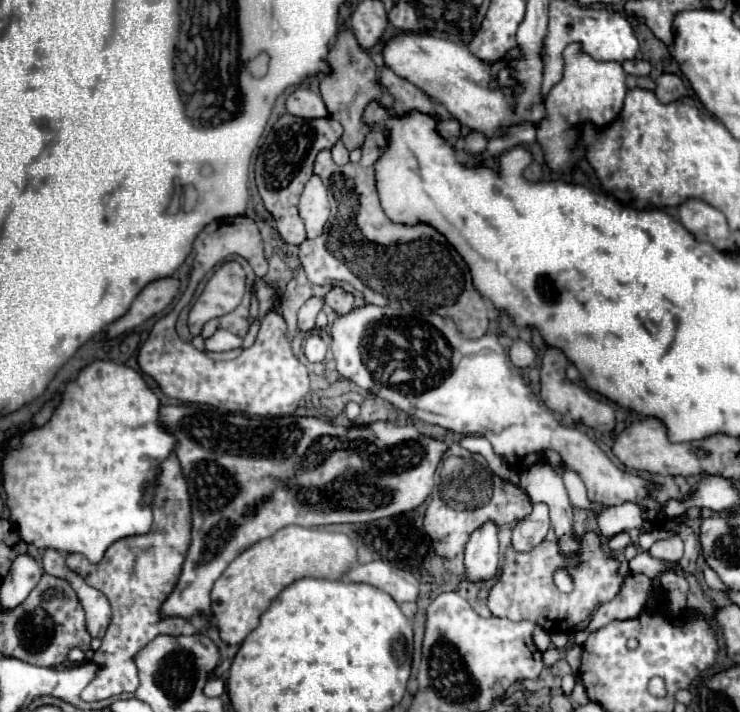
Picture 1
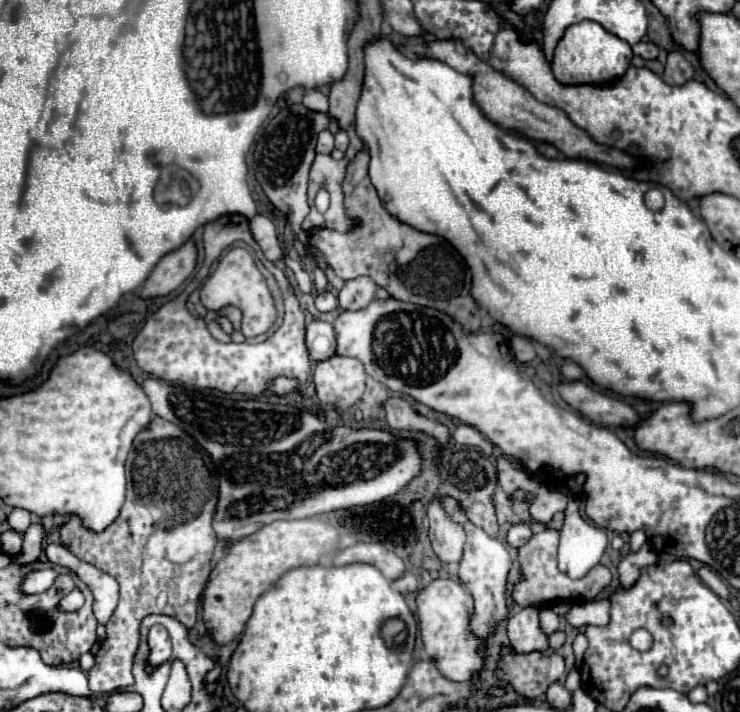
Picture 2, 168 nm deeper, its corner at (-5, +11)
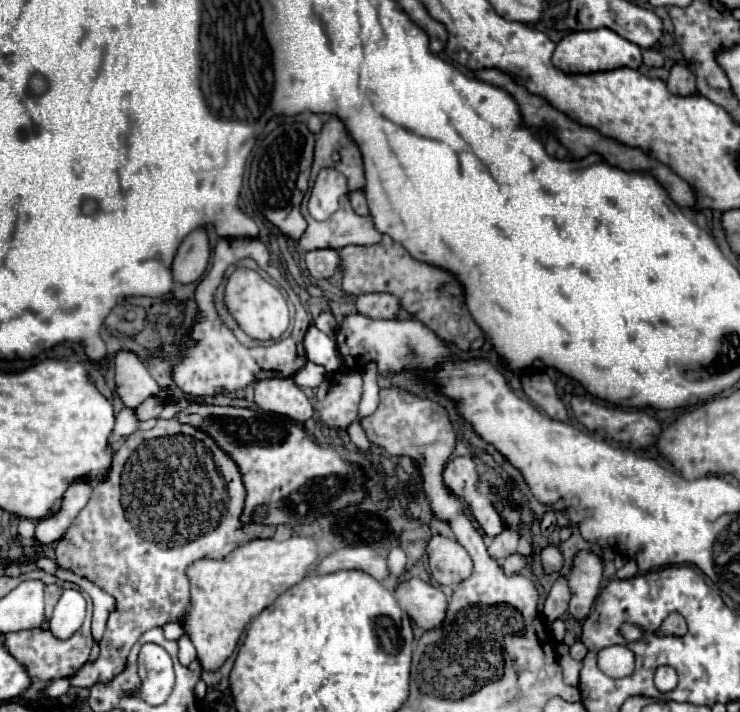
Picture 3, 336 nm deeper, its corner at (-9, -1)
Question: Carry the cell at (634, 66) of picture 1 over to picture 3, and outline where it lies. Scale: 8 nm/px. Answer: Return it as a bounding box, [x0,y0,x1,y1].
[643,48,663,66]

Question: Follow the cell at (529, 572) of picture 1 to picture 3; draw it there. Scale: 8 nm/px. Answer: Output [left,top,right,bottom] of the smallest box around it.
[541,544,563,574]

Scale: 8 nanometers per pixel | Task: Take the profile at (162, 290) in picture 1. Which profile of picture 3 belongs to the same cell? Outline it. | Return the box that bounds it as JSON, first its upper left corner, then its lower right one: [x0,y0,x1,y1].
[171,228,209,284]

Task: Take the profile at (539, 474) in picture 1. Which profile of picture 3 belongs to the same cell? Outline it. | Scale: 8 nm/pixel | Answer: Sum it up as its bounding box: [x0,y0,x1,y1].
[567,550,603,620]

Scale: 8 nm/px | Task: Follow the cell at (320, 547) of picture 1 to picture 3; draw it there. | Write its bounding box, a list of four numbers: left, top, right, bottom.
[183,536,319,670]

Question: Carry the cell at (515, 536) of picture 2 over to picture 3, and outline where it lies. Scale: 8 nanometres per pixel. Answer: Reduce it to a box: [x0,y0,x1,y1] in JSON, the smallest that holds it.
[503,554,527,574]

